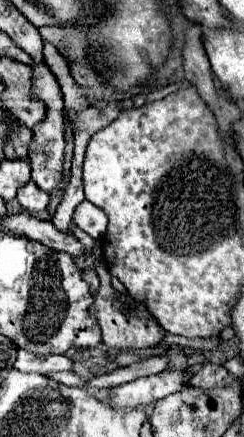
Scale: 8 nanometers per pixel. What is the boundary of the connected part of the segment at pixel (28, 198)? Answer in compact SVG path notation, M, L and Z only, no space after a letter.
M28 182L18 190L18 202L26 212L34 214L48 206L48 194L42 192L34 182Z

